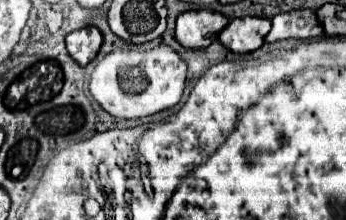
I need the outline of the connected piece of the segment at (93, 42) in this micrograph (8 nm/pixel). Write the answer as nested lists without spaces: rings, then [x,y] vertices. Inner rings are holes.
[[[96,27],[78,29],[66,37],[68,53],[76,63],[82,63],[82,67],[96,57],[100,45],[102,45],[102,33]]]

